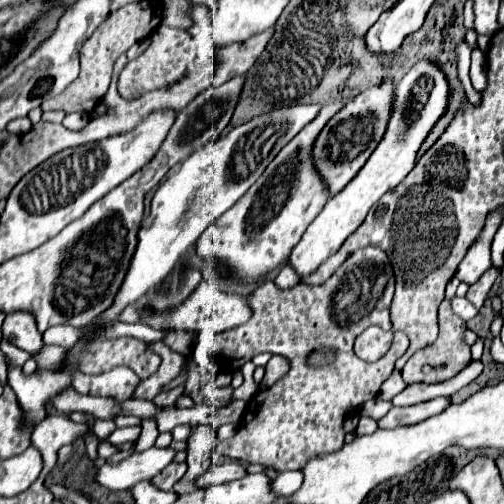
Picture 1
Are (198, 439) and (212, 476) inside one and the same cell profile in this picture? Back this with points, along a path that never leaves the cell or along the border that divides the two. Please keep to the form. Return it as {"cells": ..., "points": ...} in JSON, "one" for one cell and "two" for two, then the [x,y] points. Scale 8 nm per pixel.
{"cells":"two","points":[[194,489],[194,481],[199,476],[202,476],[210,468],[210,465],[212,465]]}

